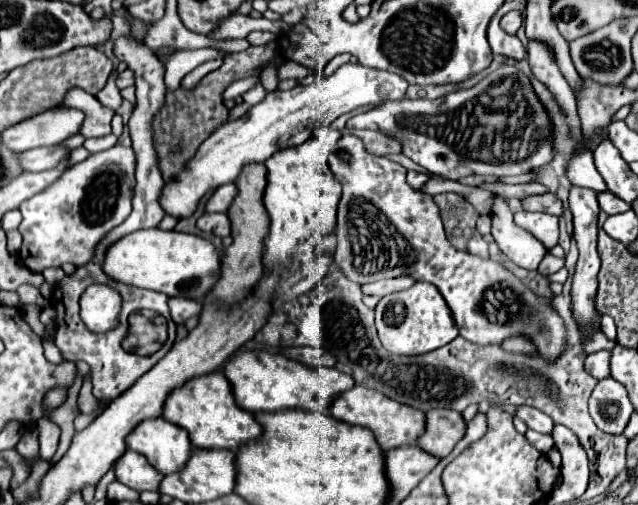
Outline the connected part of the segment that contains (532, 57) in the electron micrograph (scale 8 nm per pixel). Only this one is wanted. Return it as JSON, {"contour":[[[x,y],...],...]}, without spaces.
{"contour":[[[529,40],[527,44],[527,62],[531,66],[531,72],[549,86],[549,90],[557,96],[559,104],[563,106],[567,114],[567,122],[573,130],[573,136],[581,136],[581,122],[577,116],[575,96],[567,84],[567,80],[561,76],[561,70],[557,68],[557,62],[553,60],[553,52],[549,52],[549,46],[539,40]]]}

